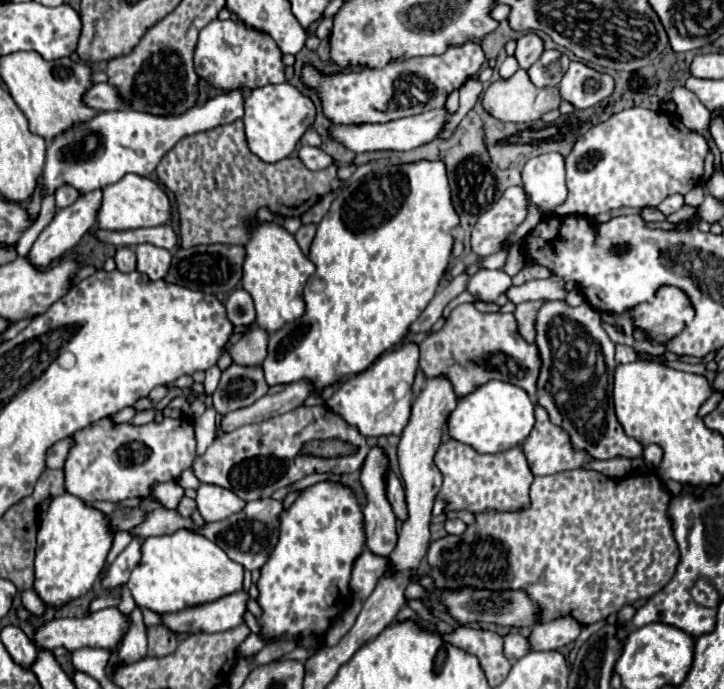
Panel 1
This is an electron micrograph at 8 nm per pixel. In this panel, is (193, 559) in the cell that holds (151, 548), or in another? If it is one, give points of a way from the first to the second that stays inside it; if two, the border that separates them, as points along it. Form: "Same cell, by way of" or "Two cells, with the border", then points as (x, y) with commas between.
Same cell, by way of (152, 558), (178, 569)

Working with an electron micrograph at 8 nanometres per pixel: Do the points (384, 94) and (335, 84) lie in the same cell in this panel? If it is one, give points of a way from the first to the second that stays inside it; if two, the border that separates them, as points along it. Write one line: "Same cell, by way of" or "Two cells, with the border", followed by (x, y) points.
Same cell, by way of (378, 95), (359, 78)

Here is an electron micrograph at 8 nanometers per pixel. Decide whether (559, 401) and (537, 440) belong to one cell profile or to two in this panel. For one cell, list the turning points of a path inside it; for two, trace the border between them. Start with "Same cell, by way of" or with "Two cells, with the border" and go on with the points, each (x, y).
Two cells, with the border (536, 401), (548, 412), (549, 418), (554, 425), (563, 427), (568, 431), (573, 448), (575, 450), (584, 450), (595, 460)

